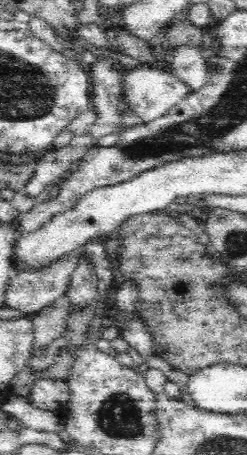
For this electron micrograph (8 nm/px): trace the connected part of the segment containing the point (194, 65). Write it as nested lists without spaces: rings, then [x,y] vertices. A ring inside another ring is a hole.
[[[178,47],[172,53],[172,73],[185,83],[191,92],[200,91],[210,79],[211,66],[202,59],[199,47]]]

